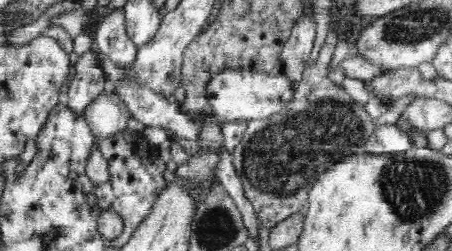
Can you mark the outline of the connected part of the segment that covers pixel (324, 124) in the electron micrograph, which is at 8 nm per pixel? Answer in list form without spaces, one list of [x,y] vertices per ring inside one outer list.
[[[328,30],[316,65],[303,72],[302,79],[295,87],[294,99],[289,106],[270,119],[249,121],[241,143],[231,155],[235,172],[243,183],[246,196],[252,202],[259,223],[269,230],[281,219],[306,208],[310,189],[317,182],[318,177],[330,169],[330,166],[340,163],[350,155],[364,154],[363,148],[376,129],[376,120],[370,117],[364,103],[355,103],[342,86],[328,79],[327,69],[339,39],[337,31]]]

